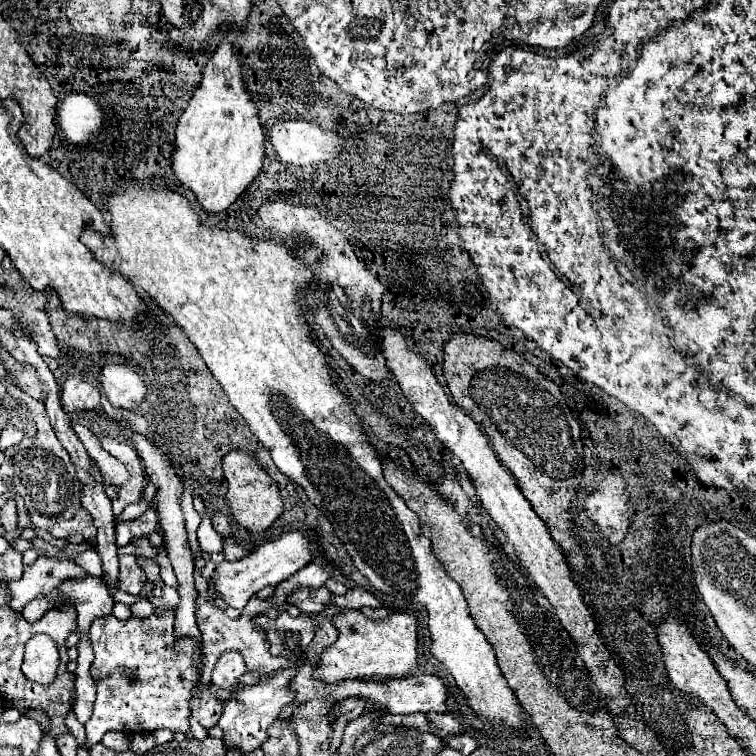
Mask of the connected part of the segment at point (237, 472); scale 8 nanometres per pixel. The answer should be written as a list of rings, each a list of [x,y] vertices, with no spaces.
[[[233,450],[225,456],[223,460],[223,474],[225,480],[229,484],[227,490],[227,502],[231,506],[231,512],[235,516],[235,522],[243,528],[247,528],[253,534],[261,534],[263,530],[267,530],[283,512],[283,500],[281,500],[281,492],[279,486],[267,476],[267,472],[253,460],[253,456],[241,452],[241,450]]]

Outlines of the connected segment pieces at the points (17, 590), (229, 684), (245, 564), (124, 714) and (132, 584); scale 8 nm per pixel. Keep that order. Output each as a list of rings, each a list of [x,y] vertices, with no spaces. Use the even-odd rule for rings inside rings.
[[[41,556],[33,564],[25,566],[25,572],[19,580],[9,580],[3,584],[9,590],[7,606],[15,612],[23,612],[23,608],[37,596],[47,596],[63,582],[81,580],[85,576],[87,572],[73,560]]]
[[[229,650],[229,652],[223,652],[221,658],[217,660],[215,668],[213,668],[213,676],[211,676],[211,684],[217,686],[217,688],[223,688],[223,690],[229,690],[231,696],[235,698],[239,694],[239,678],[245,674],[245,660],[239,652],[235,650]]]
[[[299,530],[283,532],[275,540],[263,542],[257,550],[253,550],[253,554],[249,554],[243,560],[237,560],[237,562],[223,560],[215,568],[213,586],[215,586],[217,592],[221,592],[227,606],[243,610],[253,594],[267,587],[267,585],[276,587],[283,580],[309,564],[311,558],[313,558],[311,556],[311,540],[307,538],[307,534],[303,534]]]
[[[175,608],[149,618],[117,620],[113,614],[91,624],[91,646],[95,660],[91,676],[97,686],[93,716],[85,724],[87,738],[83,748],[91,750],[101,742],[107,730],[153,732],[167,728],[171,732],[189,732],[189,692],[199,678],[201,640],[195,636],[175,636]]]
[[[121,556],[121,590],[129,594],[139,594],[147,576],[133,556]]]

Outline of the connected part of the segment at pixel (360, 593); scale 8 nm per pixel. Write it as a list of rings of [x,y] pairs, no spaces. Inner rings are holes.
[[[359,586],[349,590],[345,596],[333,596],[333,604],[343,606],[343,608],[353,608],[353,610],[361,610],[363,606],[381,608],[381,602],[371,592],[367,592],[365,588],[359,588]]]

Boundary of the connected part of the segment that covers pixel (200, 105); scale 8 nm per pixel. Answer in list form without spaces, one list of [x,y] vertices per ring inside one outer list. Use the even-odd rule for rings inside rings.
[[[225,34],[203,68],[203,78],[175,128],[173,172],[197,196],[203,210],[223,212],[261,172],[265,158],[263,142],[265,128],[245,86],[241,56]]]

